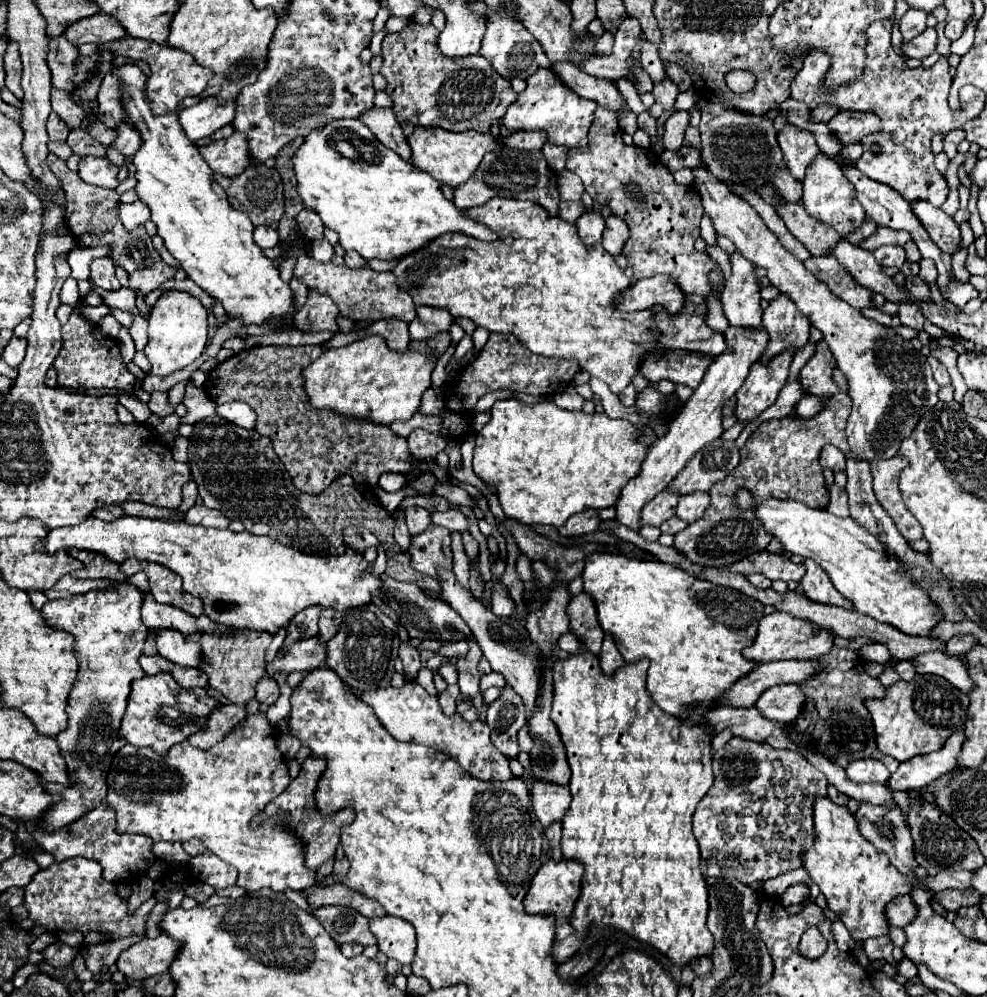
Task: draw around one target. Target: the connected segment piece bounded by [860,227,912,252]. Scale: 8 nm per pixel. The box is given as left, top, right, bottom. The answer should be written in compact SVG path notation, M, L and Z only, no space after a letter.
M879 227L879 229L868 239L864 240L860 246L872 252L874 249L877 249L877 247L883 245L904 246L904 244L910 240L912 240L911 236L905 231L883 229L883 227Z

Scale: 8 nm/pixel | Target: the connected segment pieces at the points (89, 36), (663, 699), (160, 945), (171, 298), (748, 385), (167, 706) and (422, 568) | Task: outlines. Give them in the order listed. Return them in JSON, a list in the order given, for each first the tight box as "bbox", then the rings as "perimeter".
[{"bbox":[63,15,125,45],"perimeter":[[[93,15],[85,17],[73,25],[69,25],[63,33],[71,45],[83,45],[83,43],[109,43],[125,37],[125,29],[117,25],[117,21],[109,15]]]},{"bbox":[581,553,763,717],"perimeter":[[[591,553],[585,559],[581,577],[583,591],[593,595],[601,629],[615,637],[615,645],[623,659],[627,663],[649,659],[651,665],[647,675],[647,691],[661,711],[677,717],[685,705],[713,705],[725,689],[729,689],[739,677],[747,675],[755,667],[755,663],[741,655],[741,649],[753,643],[759,619],[763,617],[763,605],[759,605],[757,599],[749,601],[749,597],[741,591],[701,581],[687,571],[657,559],[627,559],[617,557],[615,553]]]},{"bbox":[117,933,179,981],"perimeter":[[[163,933],[155,939],[143,937],[139,943],[131,945],[121,953],[121,957],[117,959],[117,969],[129,981],[161,975],[171,965],[173,953],[177,953],[177,947],[179,945]]]},{"bbox":[145,291,207,375],"perimeter":[[[169,291],[157,299],[149,315],[149,343],[145,355],[151,363],[149,375],[171,375],[191,365],[207,345],[207,309],[189,293]]]},{"bbox":[735,353,793,425],"perimeter":[[[781,353],[773,357],[773,361],[765,367],[761,361],[757,361],[743,383],[743,387],[735,393],[737,407],[735,417],[739,423],[749,425],[755,421],[767,407],[771,407],[779,395],[779,391],[785,385],[789,363],[793,353]]]},{"bbox":[119,673,219,755],"perimeter":[[[157,673],[153,677],[133,681],[119,733],[127,743],[135,747],[155,747],[159,755],[165,755],[169,747],[185,741],[191,733],[199,731],[215,707],[219,707],[219,703],[211,699],[205,689],[185,691],[173,677],[169,677],[169,673]]]},{"bbox":[411,525,453,579],"perimeter":[[[431,525],[411,539],[411,567],[421,575],[439,579],[439,569],[453,569],[453,553],[449,547],[449,529]]]}]

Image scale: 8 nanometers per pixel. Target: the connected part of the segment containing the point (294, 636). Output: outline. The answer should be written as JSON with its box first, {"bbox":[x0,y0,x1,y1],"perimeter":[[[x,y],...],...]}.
{"bbox":[285,605,321,647],"perimeter":[[[317,605],[303,609],[301,613],[297,613],[297,617],[293,617],[293,621],[289,621],[289,625],[285,625],[287,631],[287,639],[285,639],[285,647],[289,647],[291,643],[299,641],[299,639],[307,639],[307,637],[315,637],[319,633],[319,615],[321,609],[317,609]]]}

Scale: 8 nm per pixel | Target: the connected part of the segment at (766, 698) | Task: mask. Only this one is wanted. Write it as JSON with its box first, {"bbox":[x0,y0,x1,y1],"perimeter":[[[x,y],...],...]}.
{"bbox":[755,683,805,723],"perimeter":[[[789,683],[789,685],[775,685],[773,689],[761,693],[761,697],[755,703],[755,709],[763,713],[763,717],[785,723],[797,719],[803,703],[805,695],[801,693],[801,689]]]}

